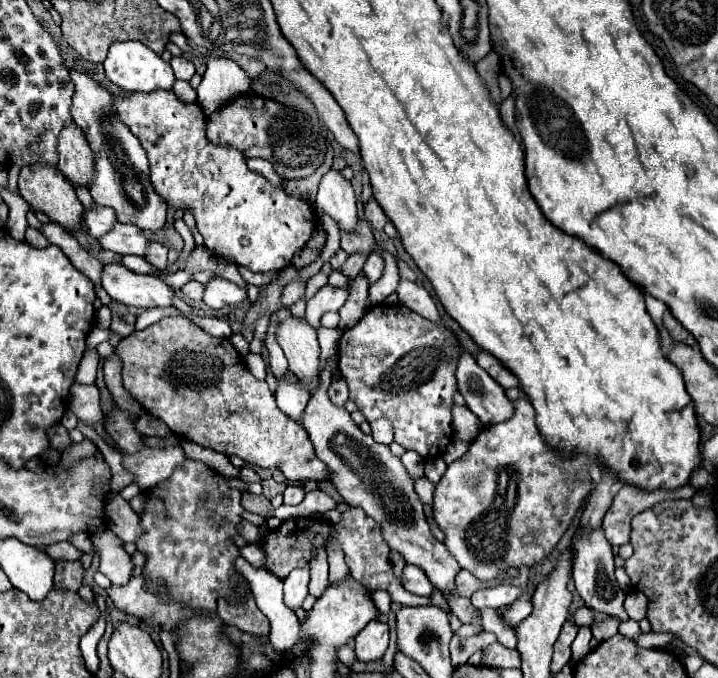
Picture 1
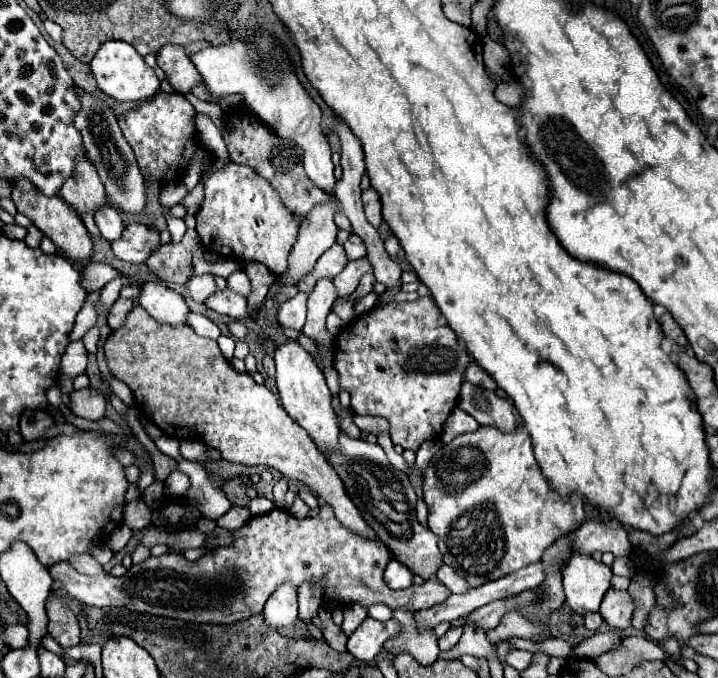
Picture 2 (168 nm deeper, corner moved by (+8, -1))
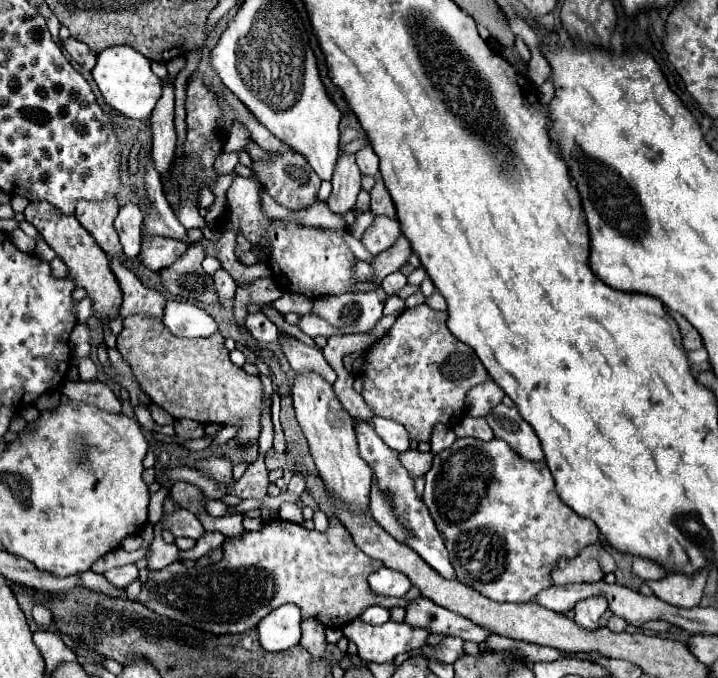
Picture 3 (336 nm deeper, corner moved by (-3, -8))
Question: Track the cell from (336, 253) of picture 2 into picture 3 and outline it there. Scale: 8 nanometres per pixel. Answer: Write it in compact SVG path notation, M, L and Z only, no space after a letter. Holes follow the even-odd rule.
M357 260L357 262L353 264L353 280L355 280L355 282L365 282L365 280L369 280L369 278L371 278L371 268L369 268L369 264L363 262L363 260Z

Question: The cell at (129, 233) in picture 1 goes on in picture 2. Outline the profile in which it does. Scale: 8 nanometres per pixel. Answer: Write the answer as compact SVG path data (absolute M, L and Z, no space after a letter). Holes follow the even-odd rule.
M130 223L120 237L112 243L112 251L118 259L130 263L144 263L160 247L160 231L142 223Z

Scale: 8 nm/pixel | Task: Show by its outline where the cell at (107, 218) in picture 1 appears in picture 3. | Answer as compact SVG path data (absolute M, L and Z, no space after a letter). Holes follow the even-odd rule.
M133 202L125 204L119 210L117 218L115 218L115 230L119 234L123 252L129 258L137 258L139 256L139 248L141 248L141 224L143 224L143 214L141 214L139 206L135 206Z

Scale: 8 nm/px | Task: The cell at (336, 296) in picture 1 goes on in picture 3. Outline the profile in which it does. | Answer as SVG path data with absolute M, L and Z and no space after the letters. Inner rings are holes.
M399 236L395 246L391 246L387 252L381 252L379 256L373 258L373 262L371 262L373 276L369 282L381 284L385 276L389 276L391 272L397 272L407 262L409 254L411 254L411 244L407 242L405 236Z

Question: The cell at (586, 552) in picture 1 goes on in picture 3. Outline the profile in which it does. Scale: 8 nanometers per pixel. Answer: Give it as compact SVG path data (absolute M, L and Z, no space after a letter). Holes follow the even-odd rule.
M589 596L575 604L575 622L587 630L597 630L597 622L607 610L607 598L605 596Z

